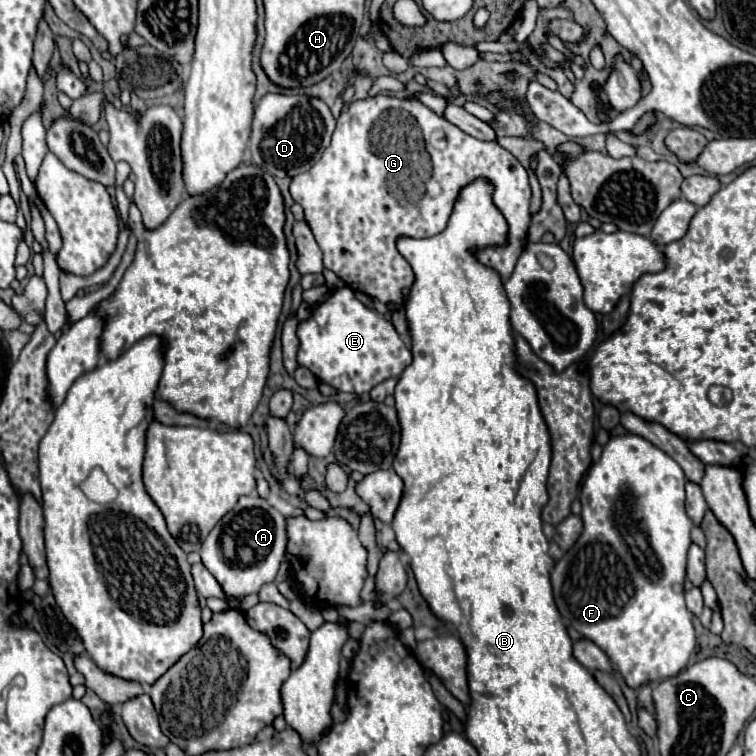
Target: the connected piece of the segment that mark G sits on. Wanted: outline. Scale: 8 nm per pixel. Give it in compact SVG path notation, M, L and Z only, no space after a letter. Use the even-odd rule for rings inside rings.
M378 94L374 98L354 100L338 116L338 126L332 134L330 146L324 150L320 160L308 170L292 178L290 194L304 208L304 218L324 254L324 266L340 276L346 286L356 292L364 292L380 302L404 302L406 288L412 286L414 274L408 262L396 250L398 236L426 238L442 232L450 218L452 206L462 186L470 184L474 178L488 178L494 184L494 204L506 216L510 226L510 242L504 248L486 248L478 252L482 264L500 272L506 280L516 260L522 254L526 244L526 232L530 224L530 184L528 172L524 166L498 142L476 140L470 134L464 134L460 128L446 122L442 116L426 108L416 100L400 100L394 96ZM442 130L446 138L444 148L436 148L432 142L434 132Z

